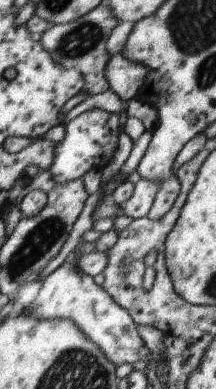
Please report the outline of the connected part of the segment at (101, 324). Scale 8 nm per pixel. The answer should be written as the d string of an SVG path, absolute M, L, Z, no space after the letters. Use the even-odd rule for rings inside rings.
M70 252L63 264L45 277L37 295L26 307L23 307L21 313L37 321L49 321L49 319L71 321L77 327L77 331L81 331L103 353L103 357L107 357L107 361L115 367L149 359L150 352L144 347L137 333L138 326L109 297L103 286L95 285L92 277L85 275L77 267L77 257L77 253Z

